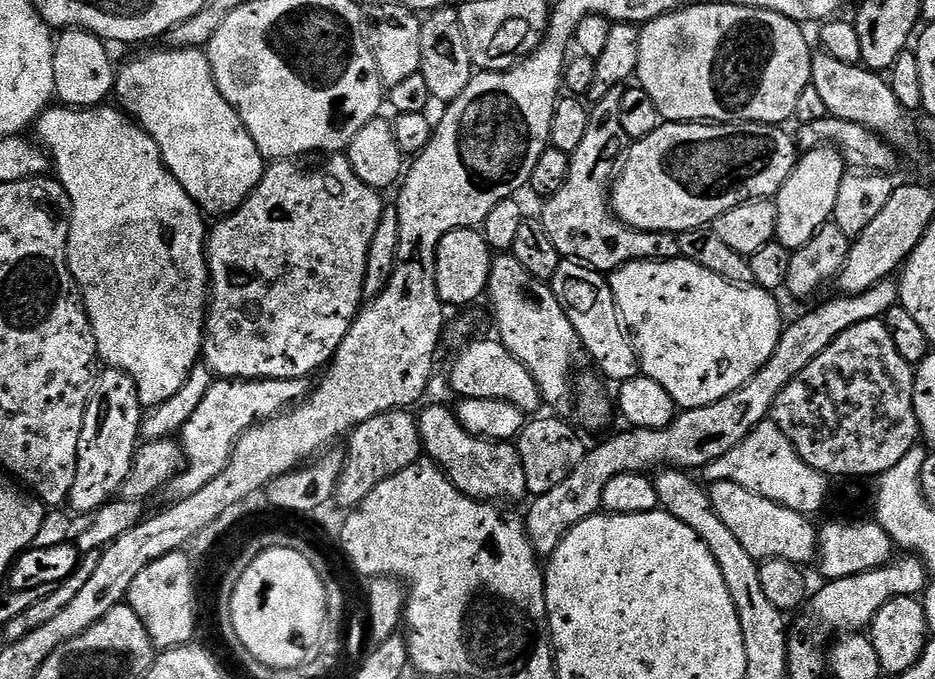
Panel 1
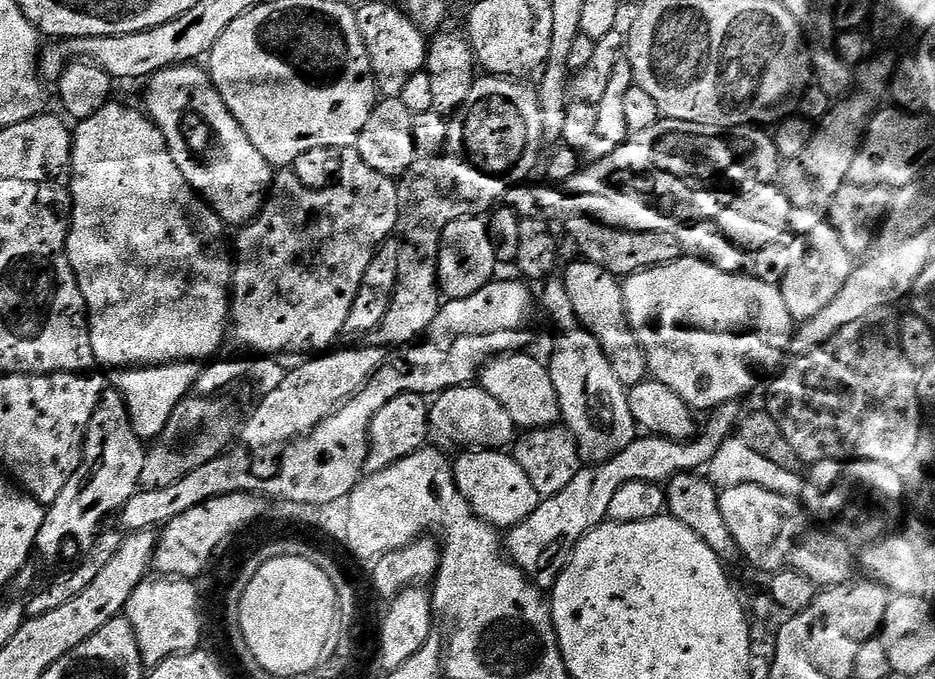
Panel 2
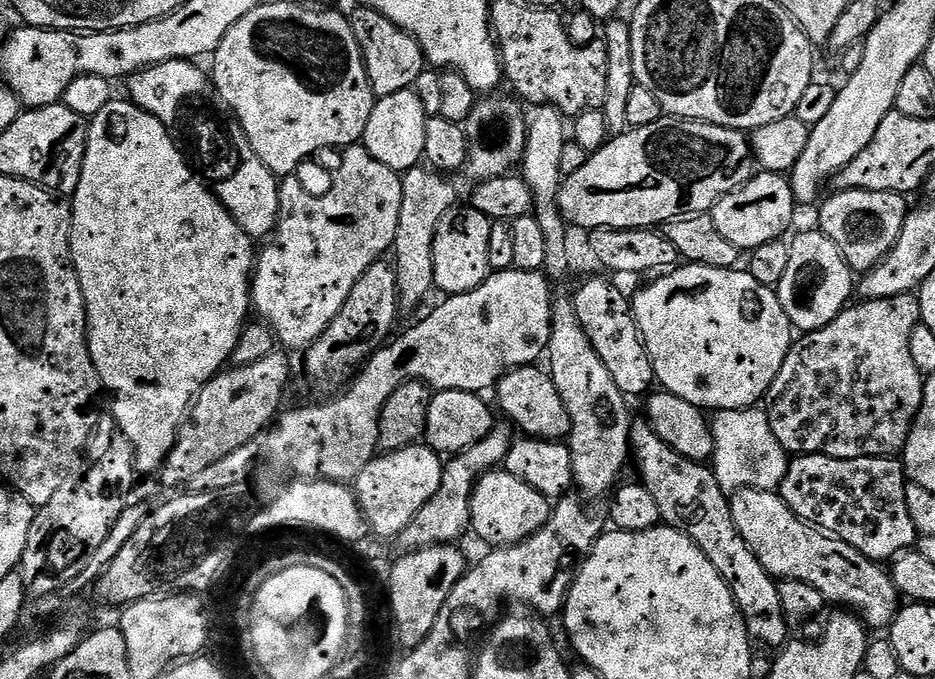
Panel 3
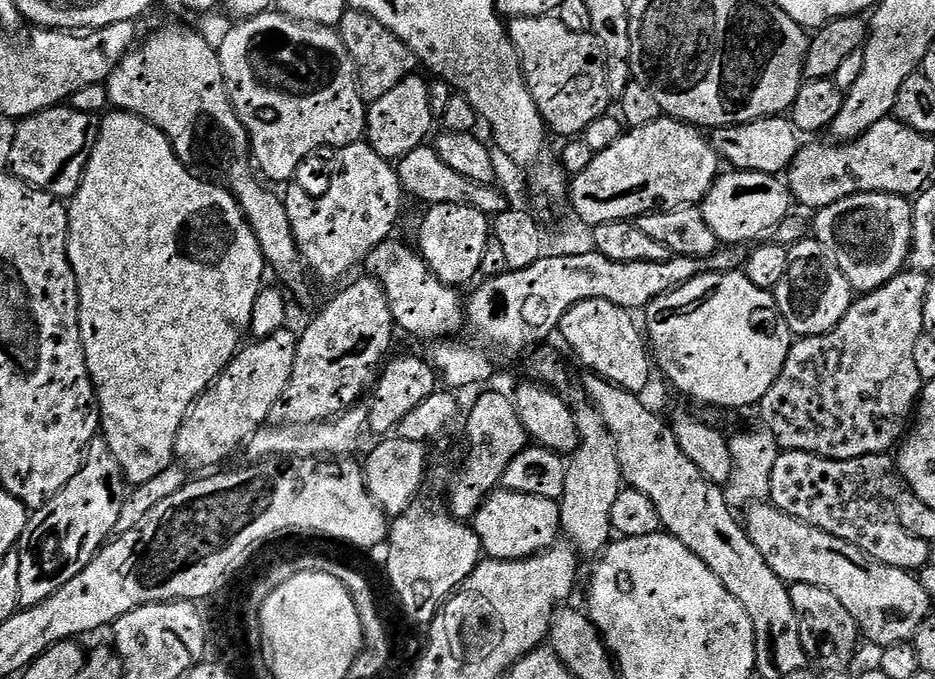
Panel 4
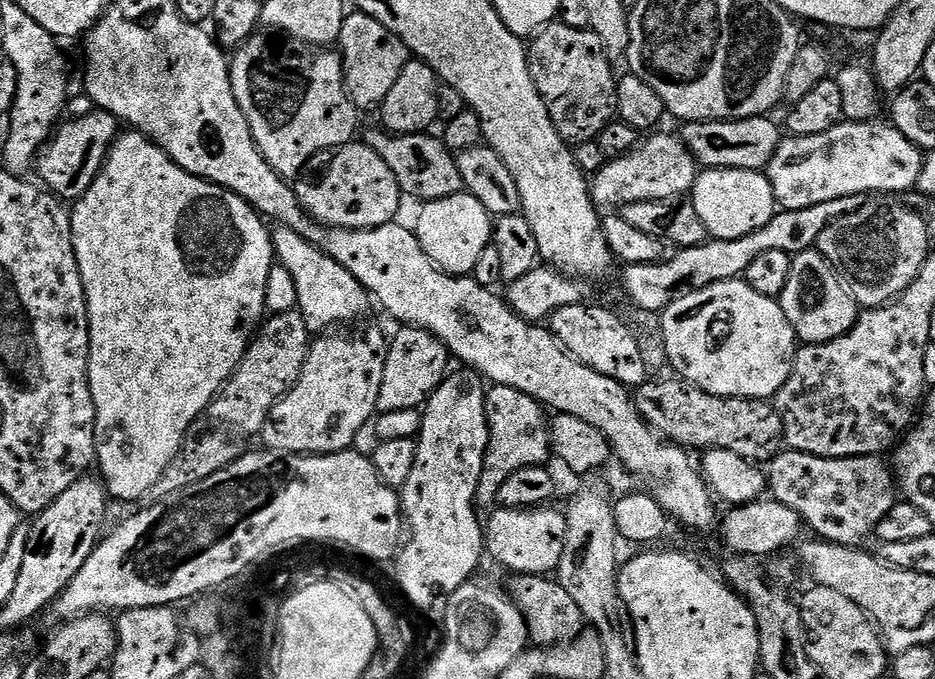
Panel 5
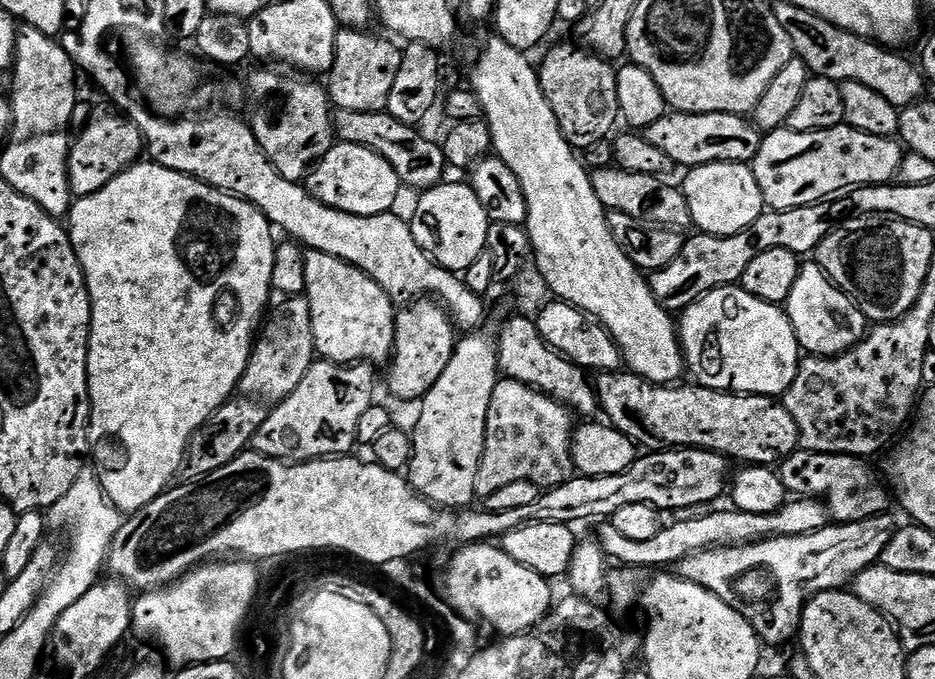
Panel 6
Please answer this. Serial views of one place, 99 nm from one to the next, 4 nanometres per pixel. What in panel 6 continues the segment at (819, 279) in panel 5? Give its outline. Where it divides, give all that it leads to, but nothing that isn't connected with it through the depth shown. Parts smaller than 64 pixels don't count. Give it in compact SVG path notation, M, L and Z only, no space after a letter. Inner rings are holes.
M815 262L801 267L798 282L794 282L794 290L790 290L786 311L801 349L813 356L840 356L859 344L866 335L864 313Z

